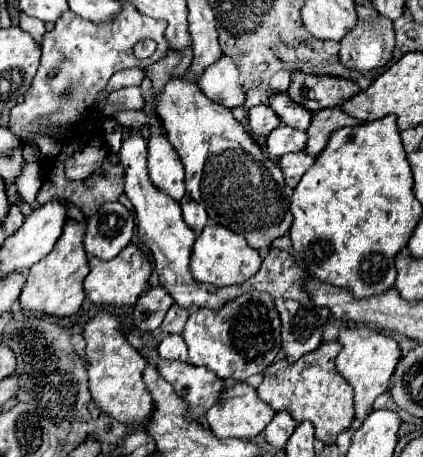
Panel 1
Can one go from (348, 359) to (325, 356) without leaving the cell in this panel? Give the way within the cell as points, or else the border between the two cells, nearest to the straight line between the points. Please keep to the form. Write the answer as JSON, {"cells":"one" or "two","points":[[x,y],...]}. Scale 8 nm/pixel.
{"cells":"two","points":[[336,341],[340,344],[340,352],[336,359],[336,369],[353,387],[355,419]]}

